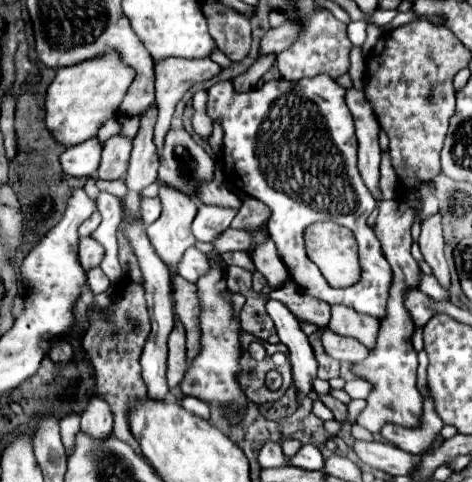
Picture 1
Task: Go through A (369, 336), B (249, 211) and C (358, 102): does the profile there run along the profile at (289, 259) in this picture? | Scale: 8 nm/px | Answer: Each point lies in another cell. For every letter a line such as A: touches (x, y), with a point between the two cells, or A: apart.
A: touches (357, 311)
B: touches (261, 202)
C: touches (357, 150)

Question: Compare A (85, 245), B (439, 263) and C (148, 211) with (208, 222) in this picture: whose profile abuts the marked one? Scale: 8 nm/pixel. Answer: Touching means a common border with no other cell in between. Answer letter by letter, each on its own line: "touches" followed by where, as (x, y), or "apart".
A: apart
B: apart
C: apart

